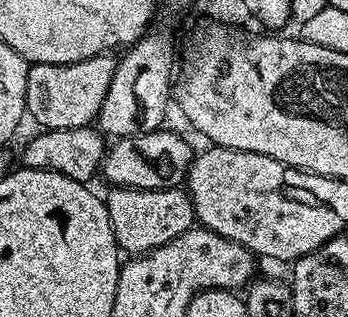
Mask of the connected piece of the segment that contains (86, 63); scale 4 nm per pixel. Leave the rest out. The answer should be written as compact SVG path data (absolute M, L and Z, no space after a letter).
M107 53L75 63L36 63L28 66L26 115L47 131L91 126L97 120L100 105L104 105L104 97L108 97L115 62L115 56Z

